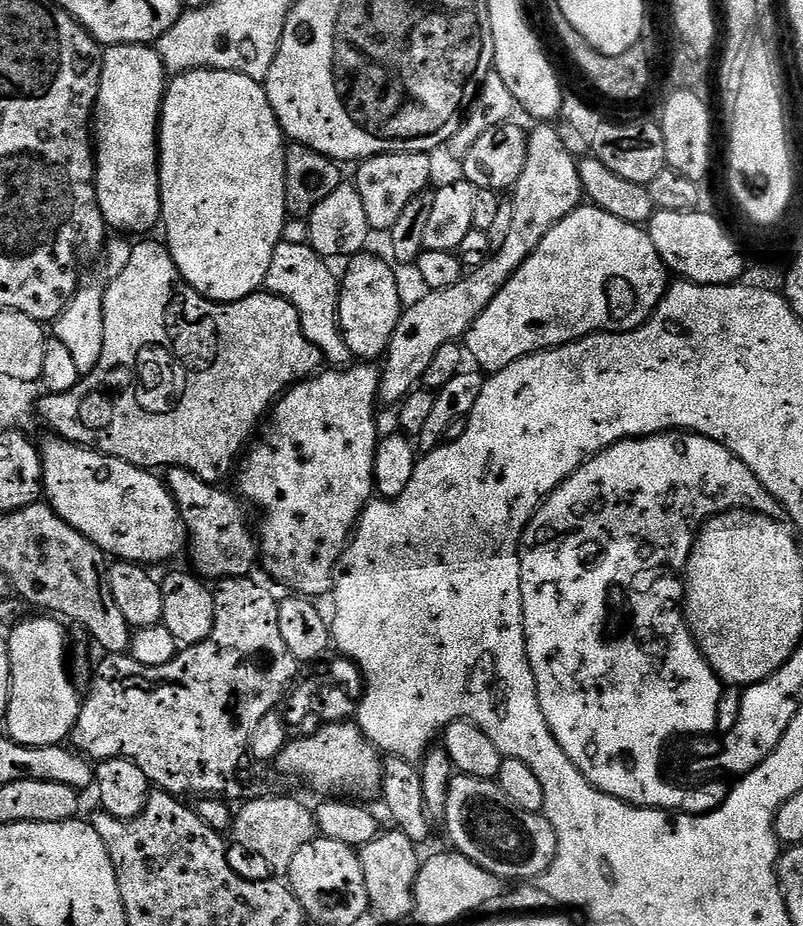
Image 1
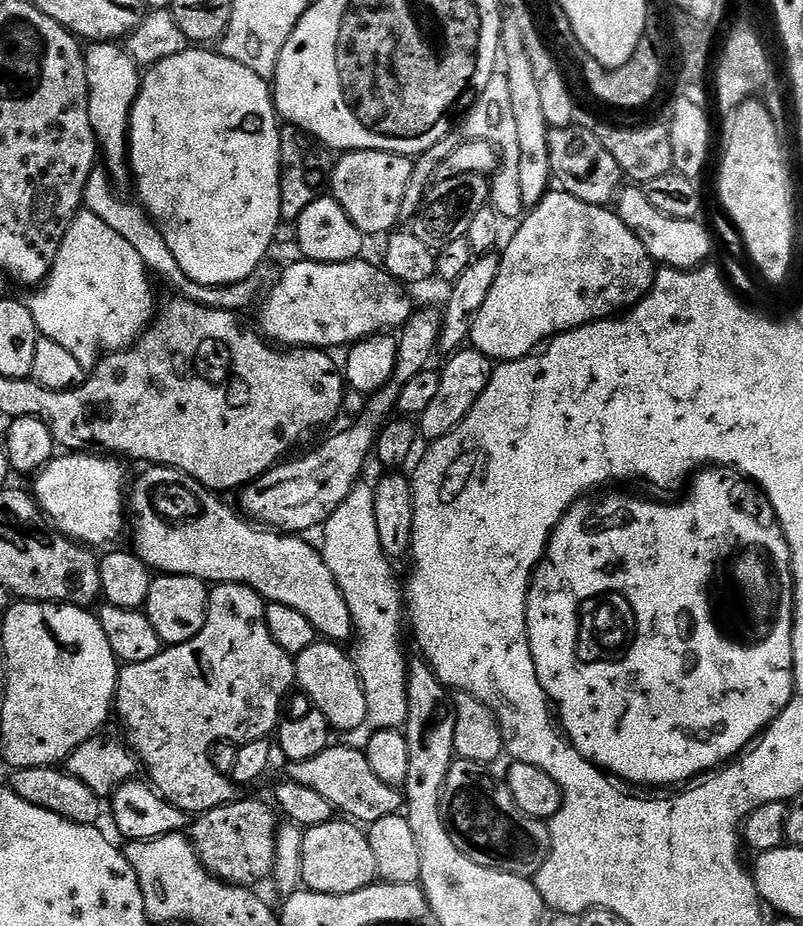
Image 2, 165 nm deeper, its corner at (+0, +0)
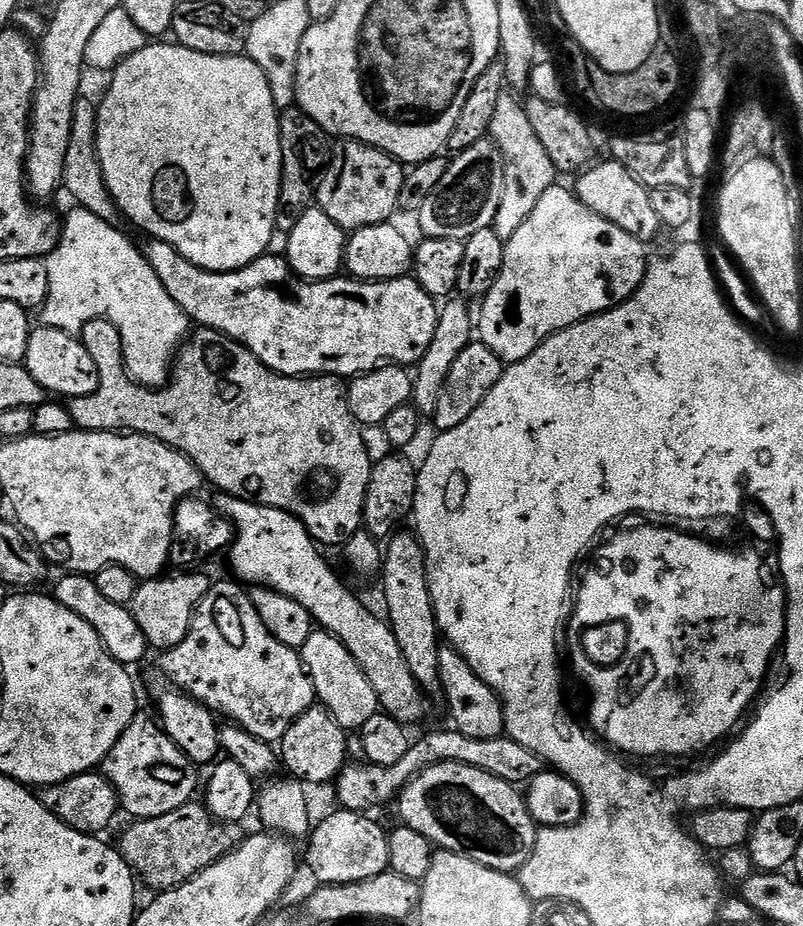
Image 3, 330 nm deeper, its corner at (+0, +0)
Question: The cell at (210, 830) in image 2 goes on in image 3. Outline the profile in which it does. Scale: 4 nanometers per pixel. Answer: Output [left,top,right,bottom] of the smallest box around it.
[118,802,240,894]

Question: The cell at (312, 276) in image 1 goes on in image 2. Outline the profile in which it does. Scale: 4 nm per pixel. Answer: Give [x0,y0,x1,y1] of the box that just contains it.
[83,166,261,314]

